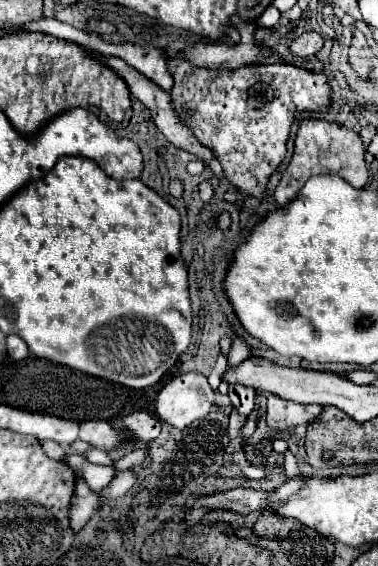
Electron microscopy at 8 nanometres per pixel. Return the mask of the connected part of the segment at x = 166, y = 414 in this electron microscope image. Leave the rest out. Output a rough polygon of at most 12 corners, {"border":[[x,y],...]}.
{"border":[[199,372],[171,378],[155,412],[183,430],[207,416],[215,392]]}

